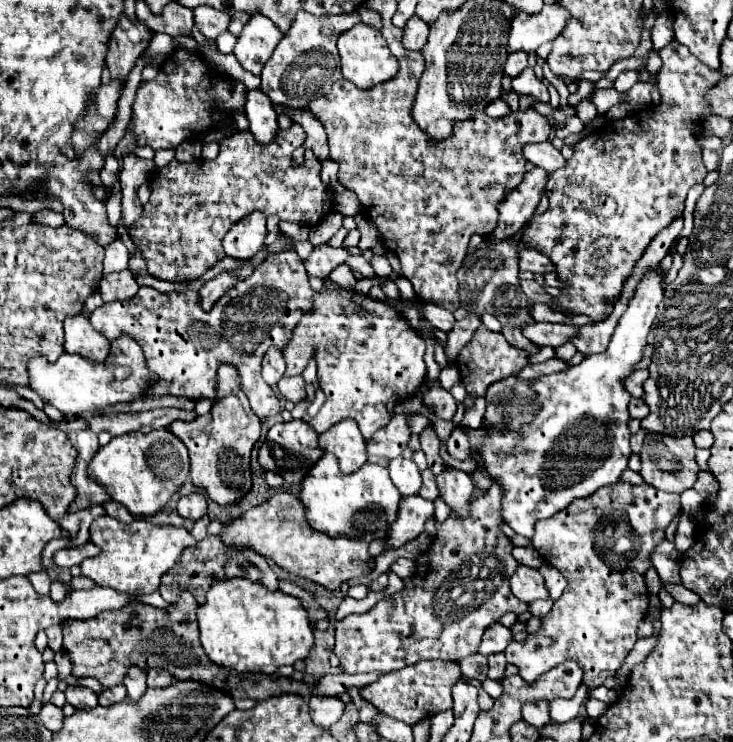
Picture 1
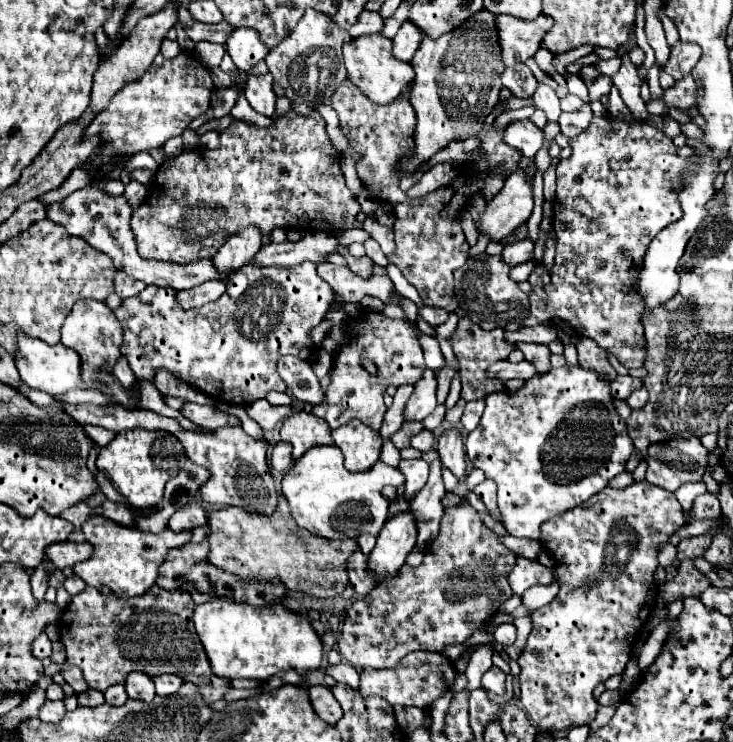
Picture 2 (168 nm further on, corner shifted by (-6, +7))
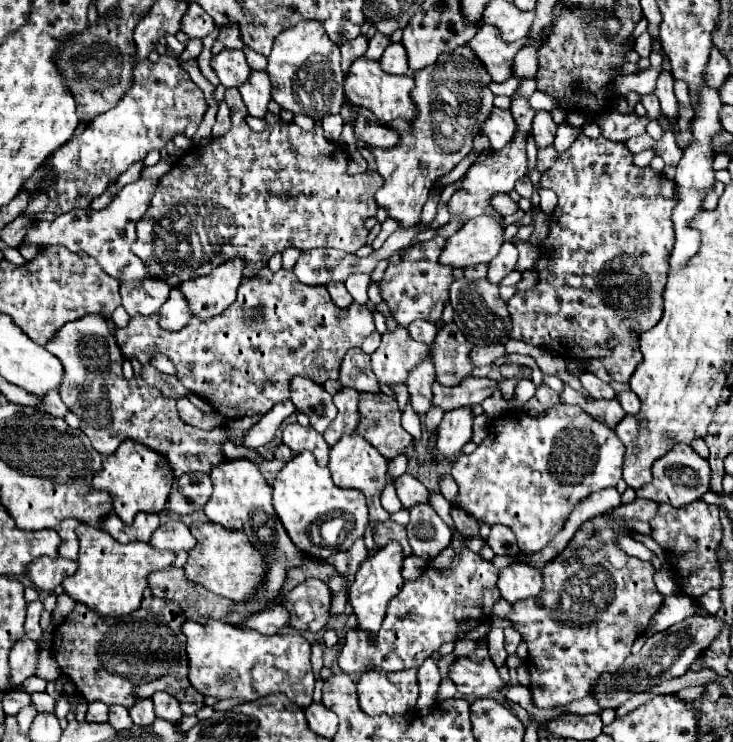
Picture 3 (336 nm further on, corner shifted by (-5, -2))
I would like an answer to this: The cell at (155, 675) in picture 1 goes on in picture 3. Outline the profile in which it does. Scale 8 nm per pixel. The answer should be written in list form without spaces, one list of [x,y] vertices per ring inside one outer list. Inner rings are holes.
[[[156,692],[156,696],[152,696],[152,702],[158,718],[170,720],[170,722],[178,722],[182,718],[180,702],[174,696],[168,696],[166,692]]]

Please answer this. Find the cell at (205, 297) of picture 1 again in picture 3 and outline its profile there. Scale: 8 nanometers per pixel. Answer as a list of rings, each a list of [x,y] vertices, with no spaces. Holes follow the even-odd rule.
[[[172,288],[170,298],[160,308],[158,316],[160,316],[160,328],[170,330],[170,332],[176,332],[176,330],[180,330],[188,324],[190,308],[188,308],[188,302],[186,302],[184,294],[178,288]]]

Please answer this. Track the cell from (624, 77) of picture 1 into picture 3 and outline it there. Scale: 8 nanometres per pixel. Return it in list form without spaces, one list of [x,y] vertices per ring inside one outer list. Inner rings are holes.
[[[642,32],[642,34],[636,38],[634,50],[636,50],[642,58],[648,58],[650,52],[652,52],[652,36],[650,36],[648,32]]]

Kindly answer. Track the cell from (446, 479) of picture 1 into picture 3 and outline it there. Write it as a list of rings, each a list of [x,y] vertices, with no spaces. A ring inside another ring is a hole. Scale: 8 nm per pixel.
[[[456,408],[452,412],[446,412],[438,426],[436,450],[444,456],[460,452],[460,448],[472,438],[472,420],[474,414],[470,408]]]

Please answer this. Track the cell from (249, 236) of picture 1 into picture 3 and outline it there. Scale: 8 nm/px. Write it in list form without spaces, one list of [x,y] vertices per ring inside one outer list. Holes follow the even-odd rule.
[[[234,258],[220,264],[208,276],[200,276],[180,284],[180,290],[184,292],[188,306],[192,308],[192,316],[210,320],[212,316],[222,314],[236,300],[236,290],[242,280],[242,268],[244,262]]]

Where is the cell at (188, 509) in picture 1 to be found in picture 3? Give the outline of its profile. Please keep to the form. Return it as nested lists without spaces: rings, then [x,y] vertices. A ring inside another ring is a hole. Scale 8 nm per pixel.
[[[170,520],[170,522],[164,522],[158,526],[158,530],[150,538],[150,544],[158,550],[180,552],[180,550],[194,548],[196,538],[190,534],[190,528],[184,522]]]

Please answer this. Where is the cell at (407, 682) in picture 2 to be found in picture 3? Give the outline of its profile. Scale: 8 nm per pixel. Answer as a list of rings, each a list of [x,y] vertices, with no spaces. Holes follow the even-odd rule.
[[[368,670],[358,680],[360,708],[368,716],[380,714],[406,714],[414,710],[418,698],[416,670],[380,672]]]

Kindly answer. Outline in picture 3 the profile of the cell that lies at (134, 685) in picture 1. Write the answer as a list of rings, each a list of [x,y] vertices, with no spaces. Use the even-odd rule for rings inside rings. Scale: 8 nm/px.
[[[138,700],[130,710],[130,718],[136,726],[152,726],[152,722],[156,720],[152,700]]]

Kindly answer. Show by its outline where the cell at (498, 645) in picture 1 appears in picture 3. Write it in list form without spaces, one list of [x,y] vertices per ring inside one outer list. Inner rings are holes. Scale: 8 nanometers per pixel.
[[[514,628],[504,630],[504,648],[506,648],[508,654],[514,654],[518,650],[520,642],[522,642],[522,636]]]

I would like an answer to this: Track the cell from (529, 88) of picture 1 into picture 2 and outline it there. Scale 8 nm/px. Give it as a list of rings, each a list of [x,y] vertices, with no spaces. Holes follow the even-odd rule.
[[[537,83],[537,91],[533,93],[533,105],[537,109],[543,109],[549,121],[557,121],[557,117],[561,115],[559,97],[557,97],[555,89],[551,89],[545,83]]]

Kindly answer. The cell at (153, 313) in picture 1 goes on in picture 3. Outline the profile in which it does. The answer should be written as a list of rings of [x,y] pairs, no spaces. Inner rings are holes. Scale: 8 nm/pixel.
[[[264,270],[262,282],[266,290],[276,290],[274,294],[256,294],[256,278],[242,280],[238,288],[238,298],[232,308],[228,308],[224,314],[212,318],[212,320],[196,320],[192,318],[180,332],[166,332],[158,326],[156,316],[136,316],[130,320],[126,328],[118,328],[116,340],[122,348],[122,354],[126,358],[136,356],[142,364],[148,364],[152,354],[160,352],[166,354],[178,370],[178,380],[192,392],[196,392],[200,398],[208,400],[212,408],[222,414],[224,418],[240,418],[240,416],[256,416],[266,414],[272,410],[274,404],[288,400],[290,392],[290,380],[292,376],[304,376],[310,378],[316,384],[324,384],[326,380],[338,380],[340,376],[340,364],[344,354],[350,348],[358,348],[366,336],[370,336],[374,326],[372,312],[362,306],[362,332],[352,332],[352,326],[344,326],[348,318],[348,310],[338,308],[332,304],[332,298],[328,296],[326,288],[312,288],[306,284],[300,284],[292,272],[268,272]]]

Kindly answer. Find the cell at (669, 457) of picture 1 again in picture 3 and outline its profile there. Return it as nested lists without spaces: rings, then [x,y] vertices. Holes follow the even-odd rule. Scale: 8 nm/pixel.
[[[676,444],[666,456],[656,460],[652,466],[652,474],[654,474],[654,480],[648,486],[636,490],[638,498],[664,502],[674,508],[682,508],[684,504],[692,504],[692,502],[700,500],[708,492],[710,466],[688,444]]]

